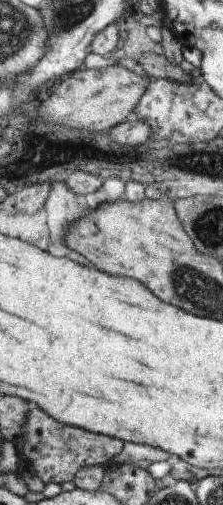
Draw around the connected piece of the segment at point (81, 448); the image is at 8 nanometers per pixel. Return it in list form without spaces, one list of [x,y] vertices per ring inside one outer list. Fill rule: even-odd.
[[[32,406],[24,429],[26,433],[17,442],[20,455],[26,461],[25,464],[31,464],[36,471],[35,475],[41,477],[46,485],[73,481],[83,467],[110,465],[113,456],[117,456],[125,444],[118,437],[102,435],[58,421],[39,406]]]

